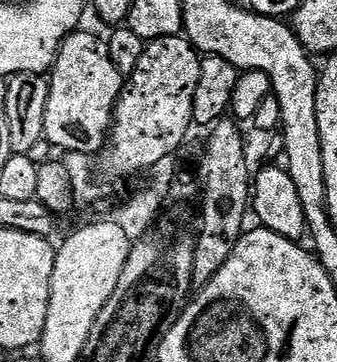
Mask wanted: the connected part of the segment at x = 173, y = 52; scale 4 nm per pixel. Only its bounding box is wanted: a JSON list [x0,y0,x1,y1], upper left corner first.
[104,35,202,177]

